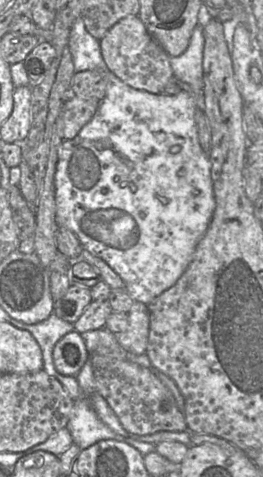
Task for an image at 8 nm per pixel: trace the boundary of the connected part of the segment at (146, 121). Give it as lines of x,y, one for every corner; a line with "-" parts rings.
81,17
70,31
69,48
76,72
99,72
107,83
106,95
92,119
72,139
64,140
58,150
56,165
56,222
75,233
83,249
104,260
123,280
130,297
149,305
172,287
189,265
205,235
214,211
214,194
208,154
201,148
196,111
203,110
203,25
197,24
186,51
171,57
174,77
191,86
192,92
175,95
152,94
134,89
107,67
100,41
85,28

